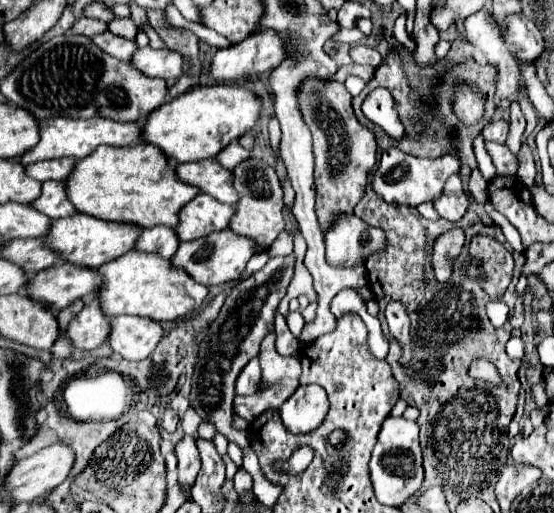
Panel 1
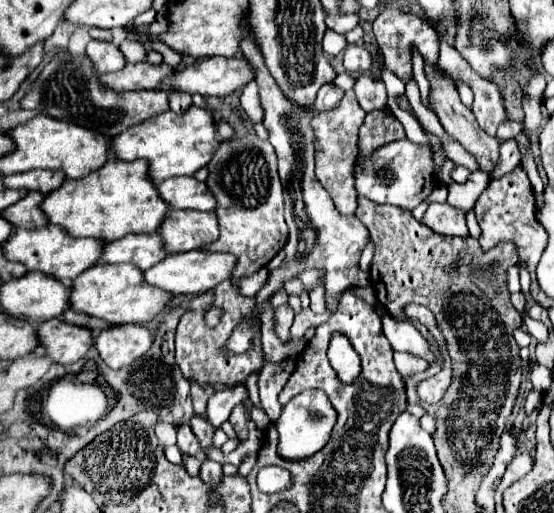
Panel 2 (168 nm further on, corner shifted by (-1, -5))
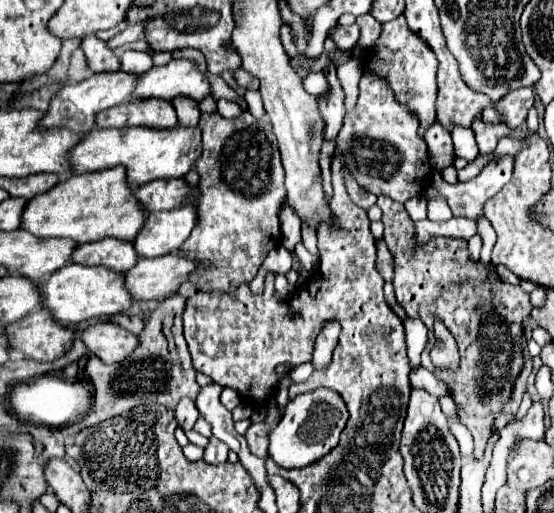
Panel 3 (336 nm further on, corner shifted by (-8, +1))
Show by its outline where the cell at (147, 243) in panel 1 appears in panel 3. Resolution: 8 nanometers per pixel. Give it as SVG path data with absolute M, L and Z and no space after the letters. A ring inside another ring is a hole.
M104 238L100 242L90 242L84 246L76 246L72 252L72 262L76 264L86 264L86 266L104 266L114 272L124 272L130 270L136 264L136 252L132 250L132 242L116 242L116 238Z

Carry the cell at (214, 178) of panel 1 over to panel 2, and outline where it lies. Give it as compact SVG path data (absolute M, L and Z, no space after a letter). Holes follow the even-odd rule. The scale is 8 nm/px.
M173 176L173 180L163 180L161 184L157 184L159 196L169 202L171 208L179 208L179 210L215 210L217 208L217 198L213 196L213 192L209 192L205 182L199 182L195 176Z

